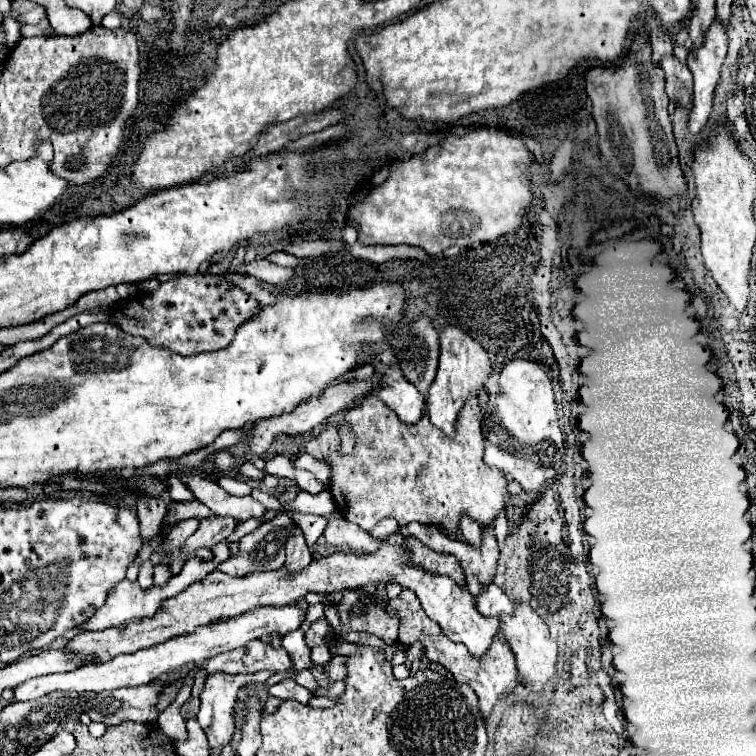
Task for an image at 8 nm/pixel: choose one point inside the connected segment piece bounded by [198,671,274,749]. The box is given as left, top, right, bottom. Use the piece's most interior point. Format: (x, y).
(216, 715)

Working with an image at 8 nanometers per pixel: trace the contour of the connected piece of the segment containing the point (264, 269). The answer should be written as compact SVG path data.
M258 259L252 263L242 263L238 267L238 273L242 275L254 275L258 281L272 283L272 285L284 285L286 279L292 277L292 269L288 267L278 267L266 259Z

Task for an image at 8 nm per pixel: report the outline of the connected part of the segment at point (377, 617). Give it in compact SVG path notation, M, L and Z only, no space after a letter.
M364 589L346 591L336 609L348 631L366 631L390 645L396 643L400 621L384 611L384 603L378 595L366 593Z

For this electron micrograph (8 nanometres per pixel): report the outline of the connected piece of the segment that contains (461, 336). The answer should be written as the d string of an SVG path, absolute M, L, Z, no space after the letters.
M442 327L440 331L440 365L436 379L430 387L430 397L428 397L428 415L430 421L442 429L446 435L454 437L454 425L460 409L464 407L466 399L470 393L478 391L484 387L484 381L492 373L492 365L488 359L488 353L484 347L474 341L470 335L458 331L458 327Z

